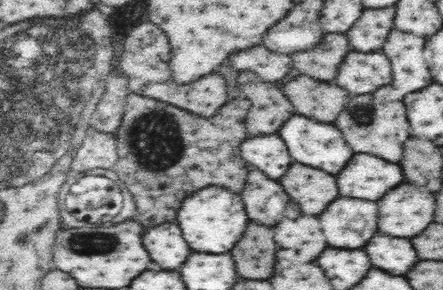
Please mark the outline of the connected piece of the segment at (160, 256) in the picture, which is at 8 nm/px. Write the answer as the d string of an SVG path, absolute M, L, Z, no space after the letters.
M160 224L160 226L145 227L142 236L146 250L152 260L160 264L164 270L176 270L190 256L190 248L182 238L178 224Z

